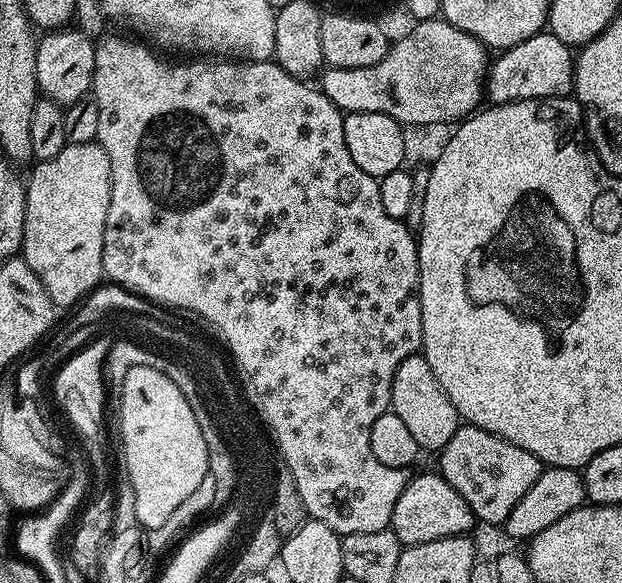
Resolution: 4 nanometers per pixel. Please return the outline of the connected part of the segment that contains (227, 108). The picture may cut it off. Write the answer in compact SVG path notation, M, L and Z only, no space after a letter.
M109 33L95 43L91 98L95 105L99 105L96 142L107 153L107 161L111 165L111 201L107 205L107 221L103 229L101 270L104 278L110 284L121 289L126 287L153 303L190 311L217 326L226 349L233 354L232 366L235 371L237 366L236 374L239 379L241 374L245 382L243 395L248 406L267 428L268 434L279 440L279 449L294 478L295 489L308 518L317 519L342 537L351 533L386 530L393 522L395 501L399 501L399 493L403 493L411 475L406 468L388 467L375 461L371 441L365 443L365 439L361 439L361 407L357 407L357 399L361 399L361 391L391 387L395 373L393 359L404 361L405 351L416 355L422 350L421 274L414 232L383 209L378 180L363 173L363 169L351 161L351 153L347 153L347 141L343 137L345 115L316 86L308 87L310 84L306 80L287 73L276 61L168 63L160 59L165 57L144 42L128 38L120 39Z

